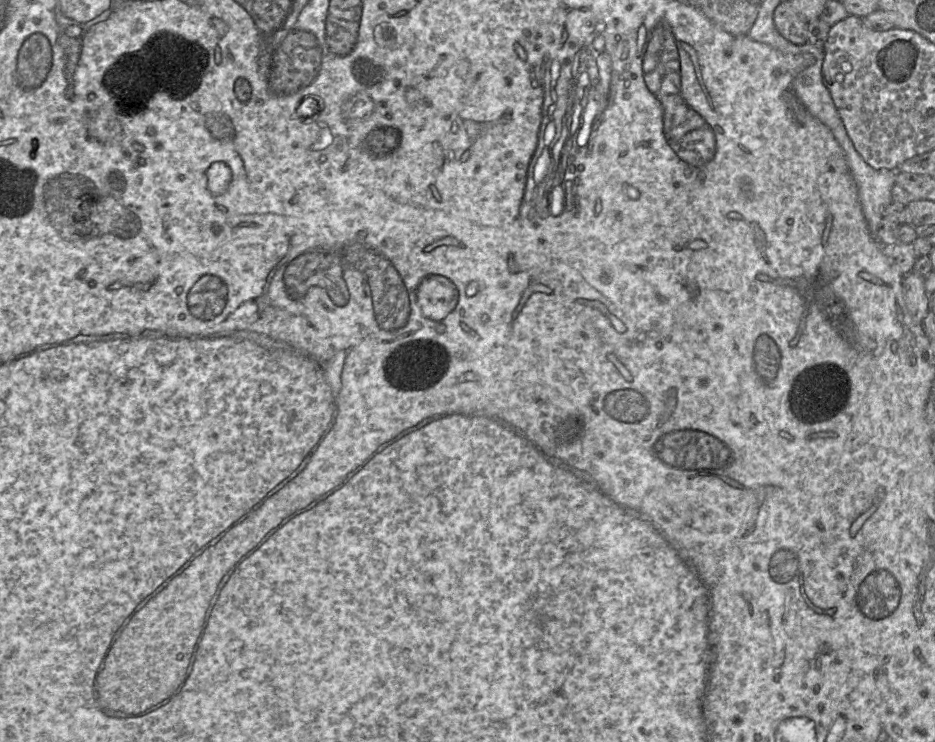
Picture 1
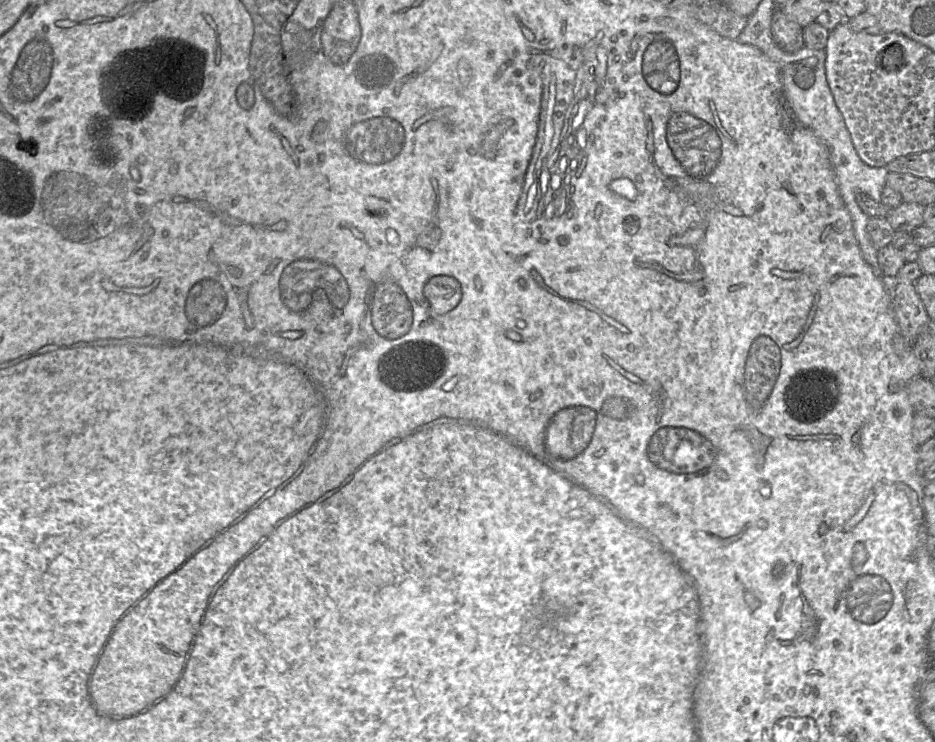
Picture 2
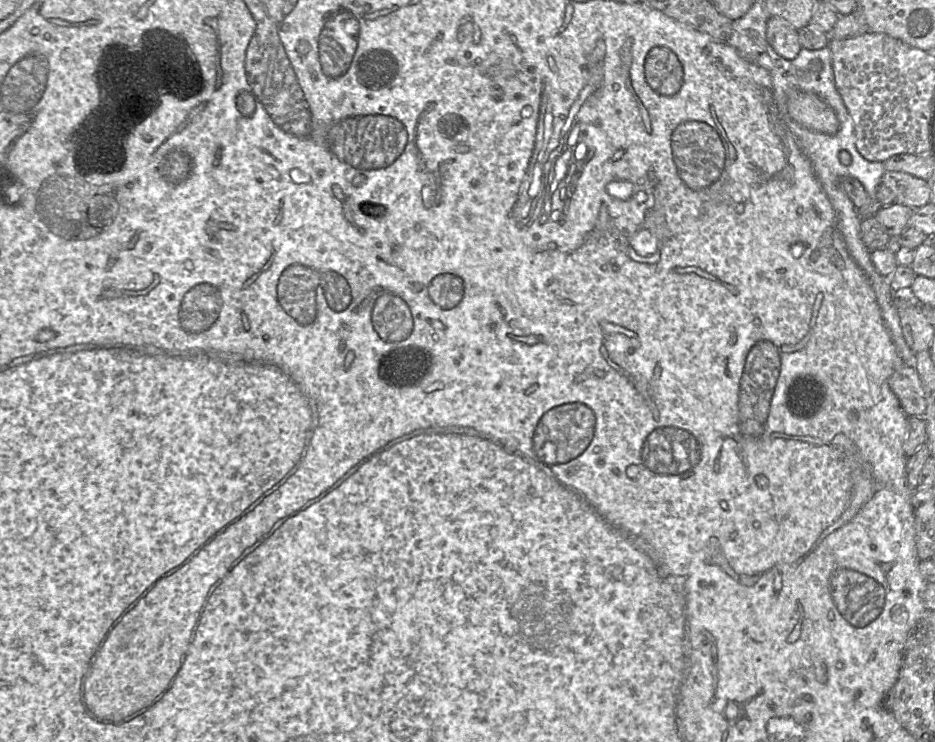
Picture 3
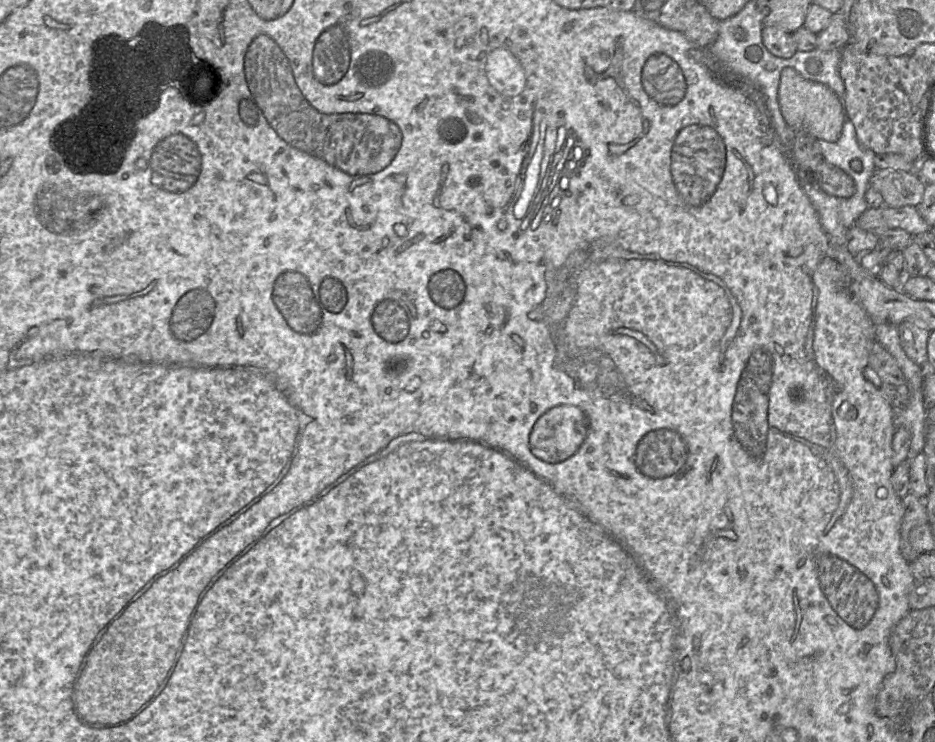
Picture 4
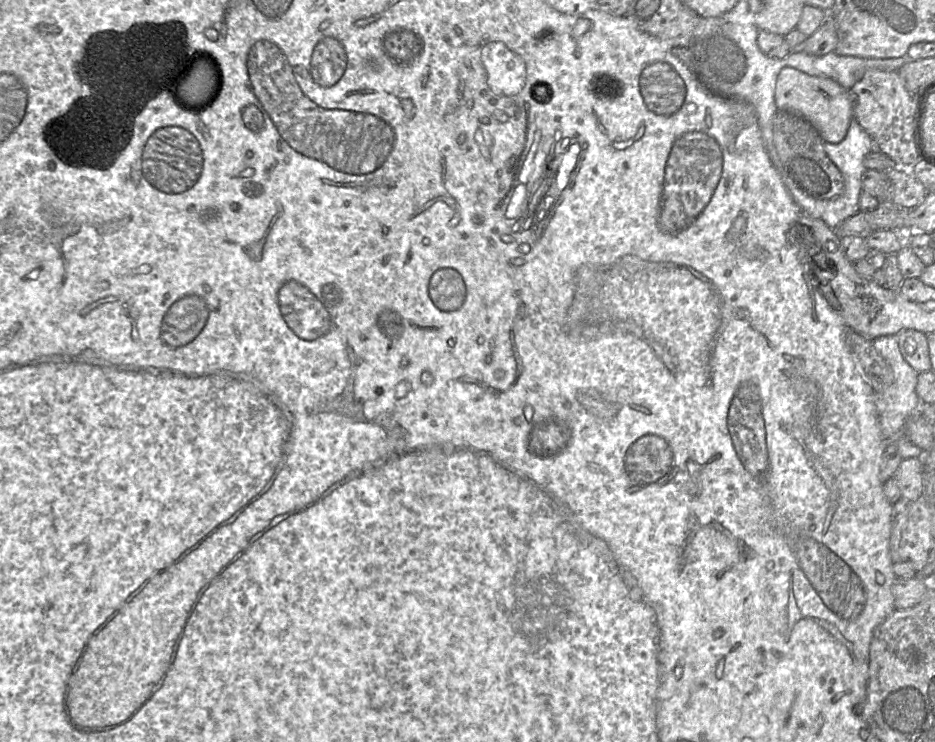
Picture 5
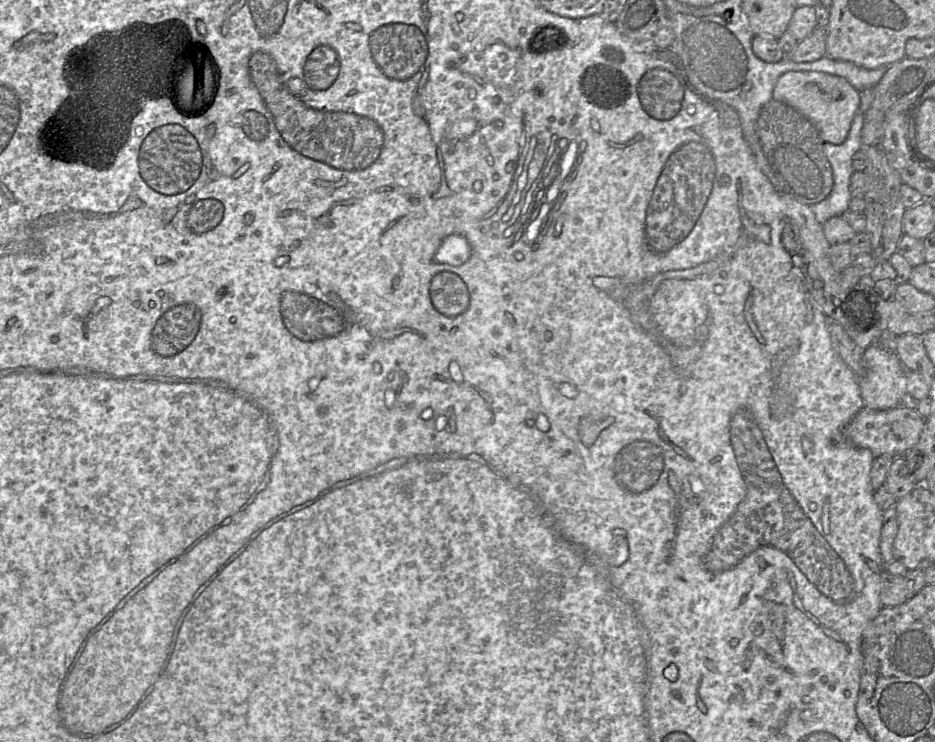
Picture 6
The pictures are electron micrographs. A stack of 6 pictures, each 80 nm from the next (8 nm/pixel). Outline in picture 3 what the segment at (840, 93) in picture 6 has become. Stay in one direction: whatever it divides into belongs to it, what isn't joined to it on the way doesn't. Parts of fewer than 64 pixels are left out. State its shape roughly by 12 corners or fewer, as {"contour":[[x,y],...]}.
{"contour":[[790,91],[787,109],[796,123],[830,136],[835,111],[813,93]]}

